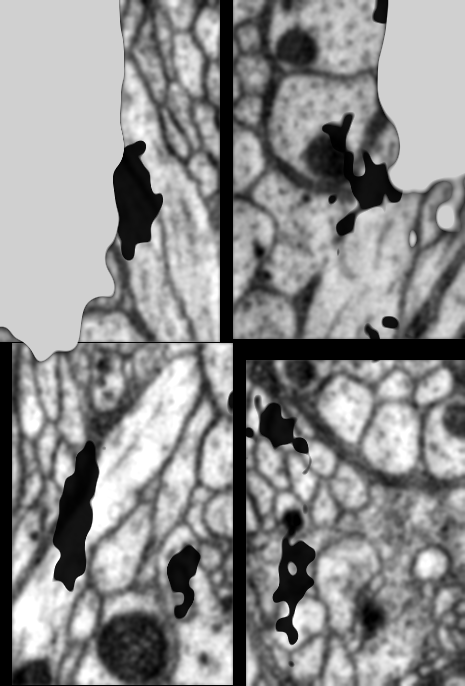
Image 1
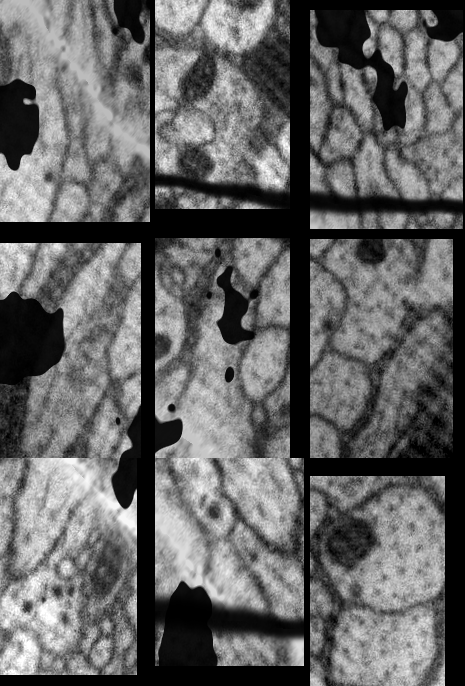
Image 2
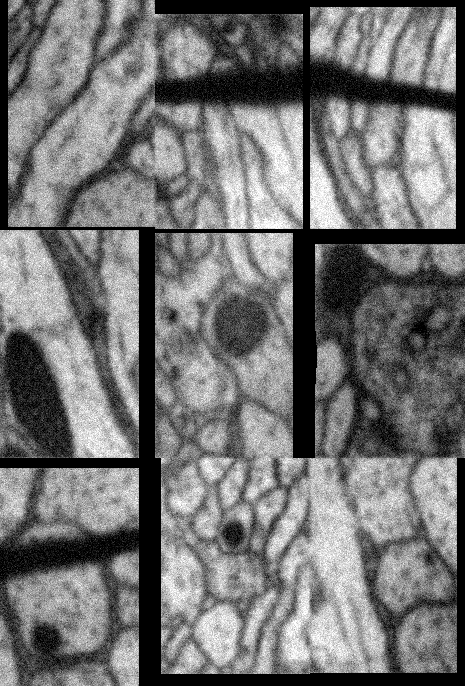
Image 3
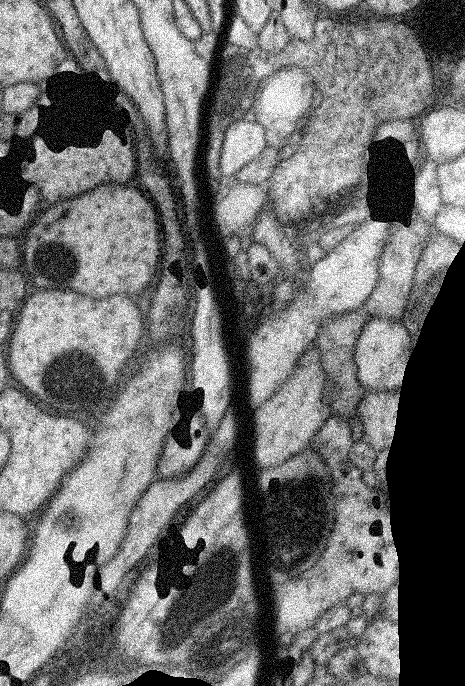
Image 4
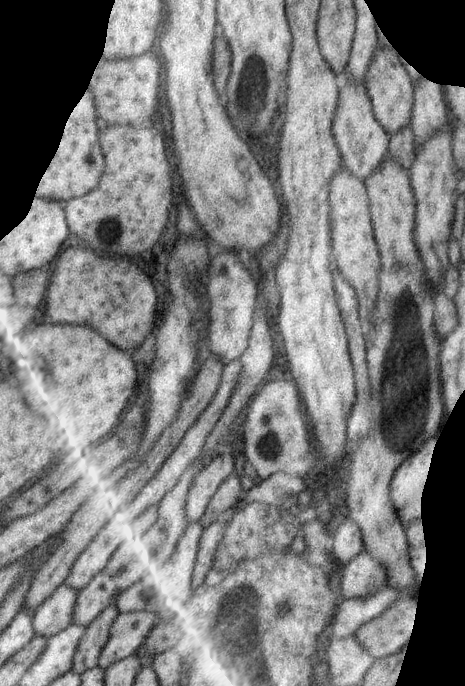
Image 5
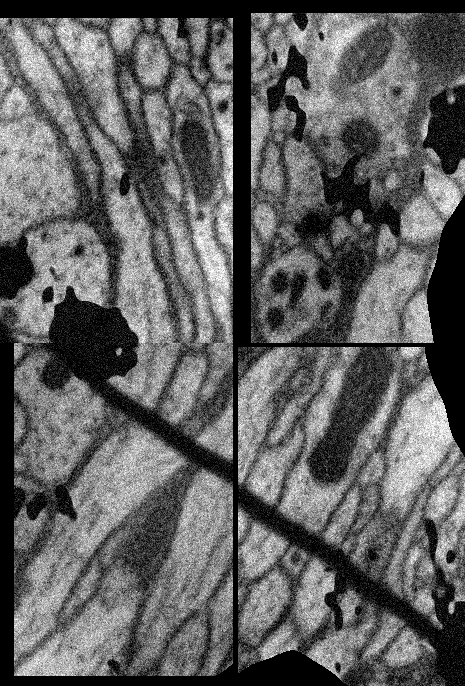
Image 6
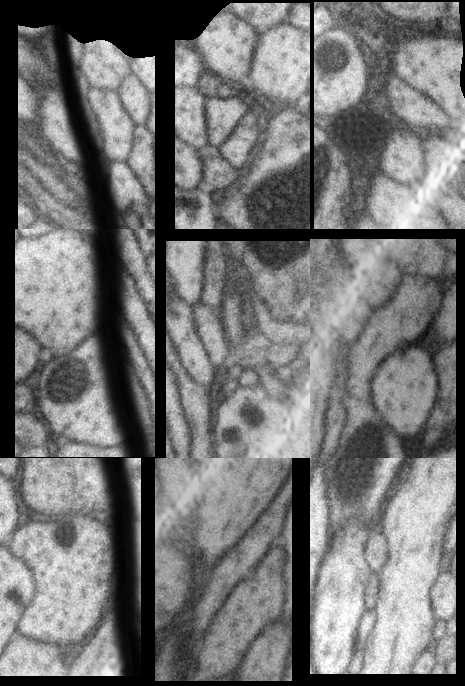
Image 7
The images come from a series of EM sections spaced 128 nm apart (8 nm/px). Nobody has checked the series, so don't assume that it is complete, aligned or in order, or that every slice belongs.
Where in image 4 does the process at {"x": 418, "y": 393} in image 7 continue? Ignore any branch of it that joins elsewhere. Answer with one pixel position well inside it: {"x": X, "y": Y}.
{"x": 384, "y": 363}

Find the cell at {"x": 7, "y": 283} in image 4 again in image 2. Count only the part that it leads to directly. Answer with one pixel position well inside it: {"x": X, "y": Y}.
{"x": 317, "y": 601}

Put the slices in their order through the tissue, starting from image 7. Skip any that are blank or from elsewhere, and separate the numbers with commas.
7, 5, 6, 2, 3, 1, 4

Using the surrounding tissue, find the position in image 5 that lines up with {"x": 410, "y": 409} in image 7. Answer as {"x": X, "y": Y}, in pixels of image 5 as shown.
{"x": 422, "y": 473}

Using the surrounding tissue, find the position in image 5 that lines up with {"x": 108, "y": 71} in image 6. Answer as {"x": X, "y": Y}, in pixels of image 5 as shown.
{"x": 37, "y": 577}

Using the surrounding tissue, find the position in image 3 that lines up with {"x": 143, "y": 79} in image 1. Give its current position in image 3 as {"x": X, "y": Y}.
{"x": 53, "y": 15}

